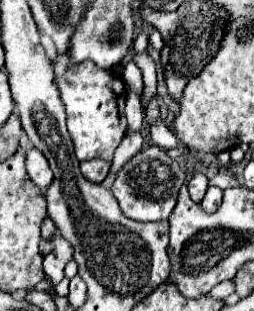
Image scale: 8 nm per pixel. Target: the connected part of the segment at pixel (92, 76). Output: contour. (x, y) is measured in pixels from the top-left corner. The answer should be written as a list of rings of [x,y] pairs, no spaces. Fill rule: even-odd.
[[[81,61],[81,65],[69,67],[57,77],[61,99],[67,107],[67,129],[73,139],[75,155],[79,161],[105,159],[111,161],[117,145],[127,133],[127,121],[123,115],[125,85],[119,75],[93,65],[93,61]]]

